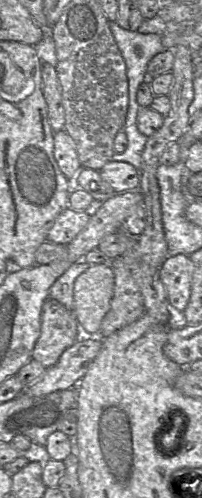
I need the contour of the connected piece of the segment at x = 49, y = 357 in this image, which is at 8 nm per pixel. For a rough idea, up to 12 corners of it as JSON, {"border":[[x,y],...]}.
{"border":[[48,298],[32,359],[55,365],[80,336],[73,311]]}

